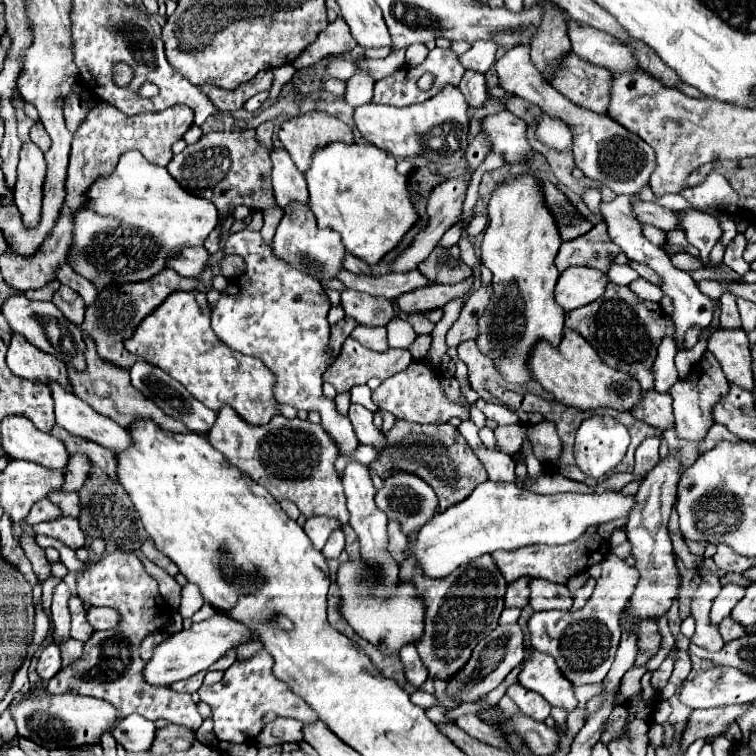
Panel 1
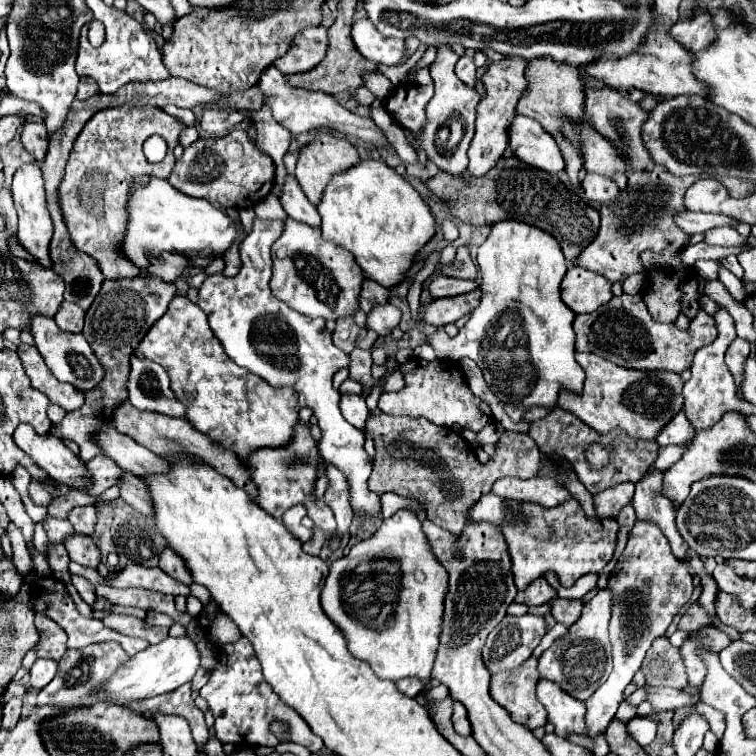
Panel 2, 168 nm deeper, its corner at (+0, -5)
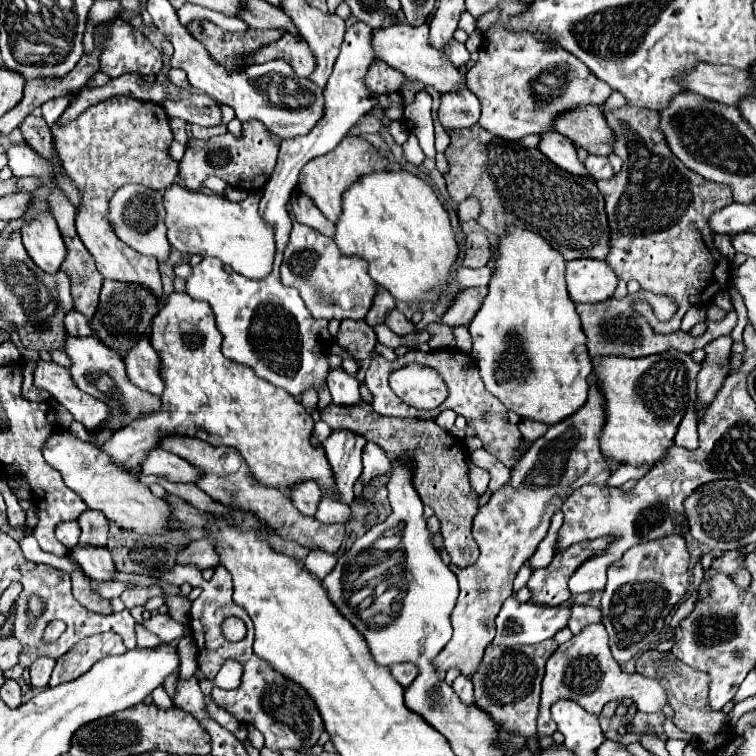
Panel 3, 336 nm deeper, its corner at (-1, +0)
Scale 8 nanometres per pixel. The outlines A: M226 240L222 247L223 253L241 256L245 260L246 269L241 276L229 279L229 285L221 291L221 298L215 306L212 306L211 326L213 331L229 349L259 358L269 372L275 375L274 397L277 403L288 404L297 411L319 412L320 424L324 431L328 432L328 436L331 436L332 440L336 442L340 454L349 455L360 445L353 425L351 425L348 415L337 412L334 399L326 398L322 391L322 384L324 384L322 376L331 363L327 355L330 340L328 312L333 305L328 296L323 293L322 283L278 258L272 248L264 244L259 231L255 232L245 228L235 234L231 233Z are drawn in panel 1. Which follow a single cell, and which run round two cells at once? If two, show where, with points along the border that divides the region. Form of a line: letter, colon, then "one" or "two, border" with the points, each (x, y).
A: one

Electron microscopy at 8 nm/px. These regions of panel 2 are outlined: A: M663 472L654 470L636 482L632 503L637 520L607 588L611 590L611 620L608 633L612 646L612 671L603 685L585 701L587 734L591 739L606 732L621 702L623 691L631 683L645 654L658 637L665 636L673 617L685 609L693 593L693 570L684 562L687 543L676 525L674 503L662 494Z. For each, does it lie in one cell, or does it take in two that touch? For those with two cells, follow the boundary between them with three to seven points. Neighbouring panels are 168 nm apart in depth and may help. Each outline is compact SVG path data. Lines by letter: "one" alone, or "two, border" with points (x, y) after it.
A: two, border (637, 520), (643, 519), (655, 524), (668, 540), (671, 551), (679, 559), (683, 560)

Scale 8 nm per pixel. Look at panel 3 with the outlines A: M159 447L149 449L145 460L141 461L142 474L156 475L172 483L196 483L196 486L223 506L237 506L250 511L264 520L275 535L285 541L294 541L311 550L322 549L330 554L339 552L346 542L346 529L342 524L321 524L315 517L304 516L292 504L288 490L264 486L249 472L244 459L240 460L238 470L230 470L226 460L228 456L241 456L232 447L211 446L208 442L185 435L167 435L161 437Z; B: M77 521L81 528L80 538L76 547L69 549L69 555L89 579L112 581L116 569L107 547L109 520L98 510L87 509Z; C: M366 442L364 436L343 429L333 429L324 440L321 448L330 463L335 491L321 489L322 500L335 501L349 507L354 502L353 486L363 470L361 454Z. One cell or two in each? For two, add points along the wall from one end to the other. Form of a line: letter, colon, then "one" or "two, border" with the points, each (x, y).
A: two, border (158, 447), (179, 455), (191, 463), (200, 472), (196, 483)
B: two, border (78, 544), (88, 543), (91, 545), (104, 545), (106, 547)
C: one

